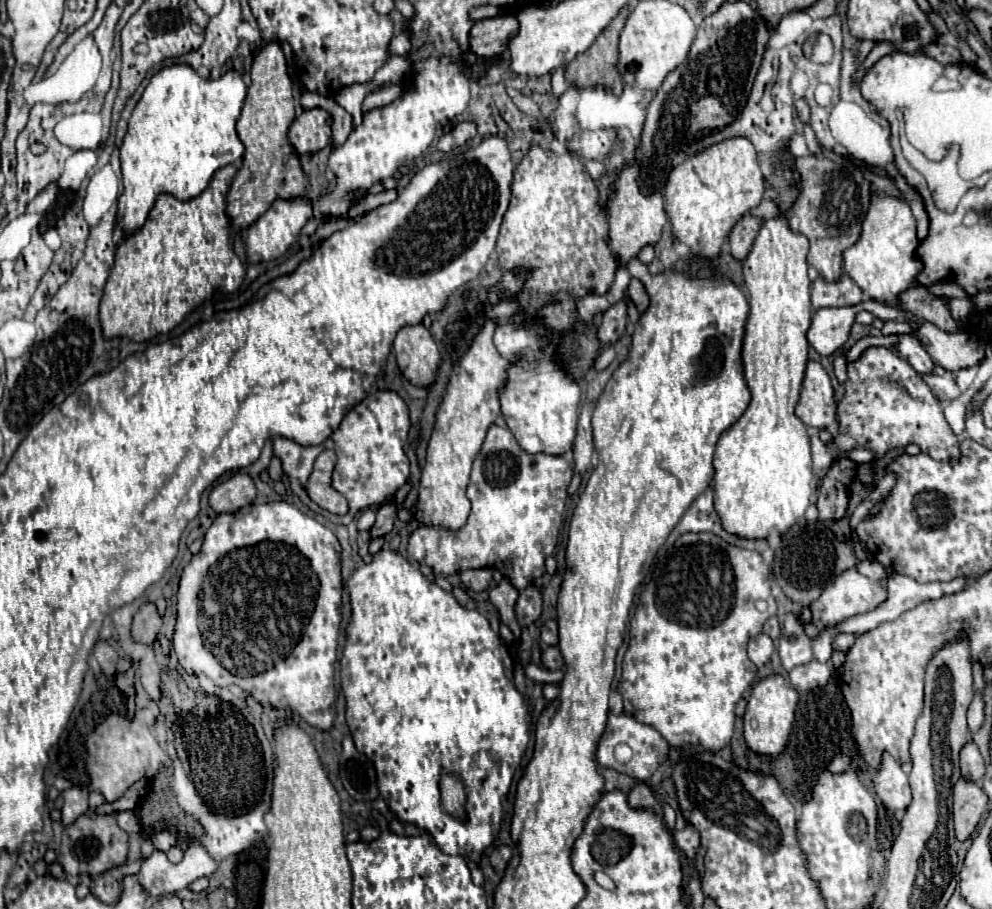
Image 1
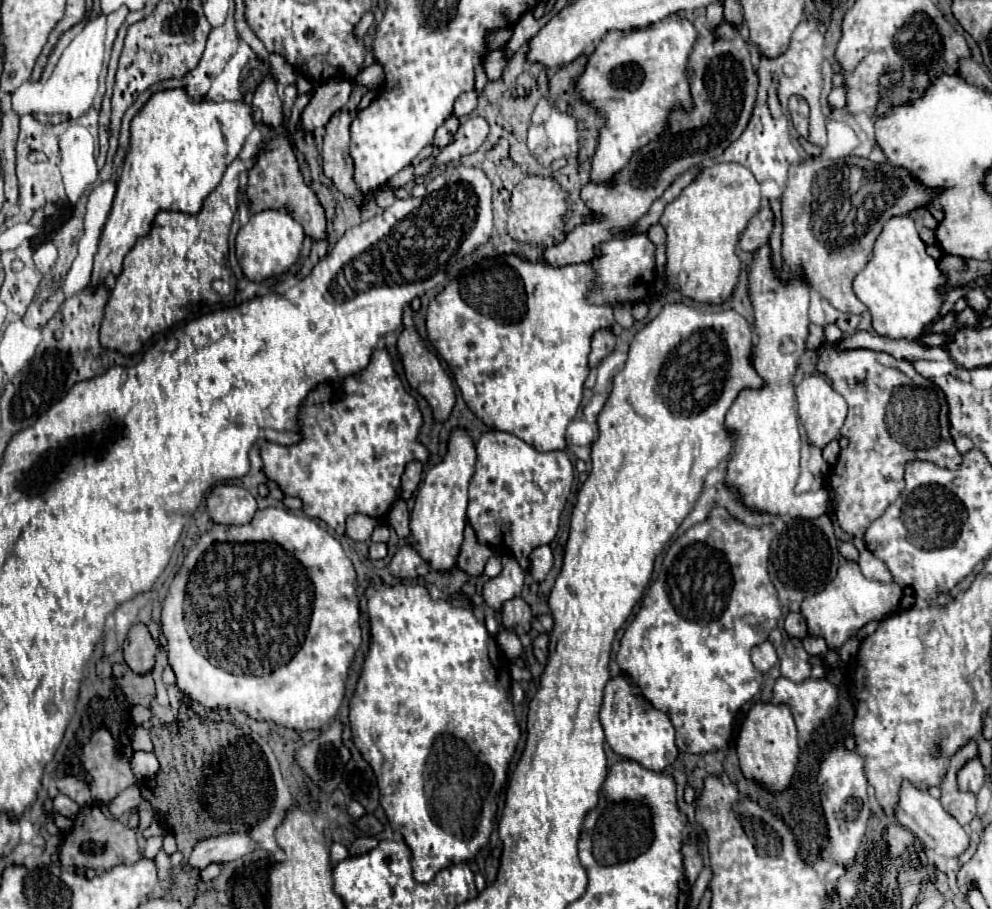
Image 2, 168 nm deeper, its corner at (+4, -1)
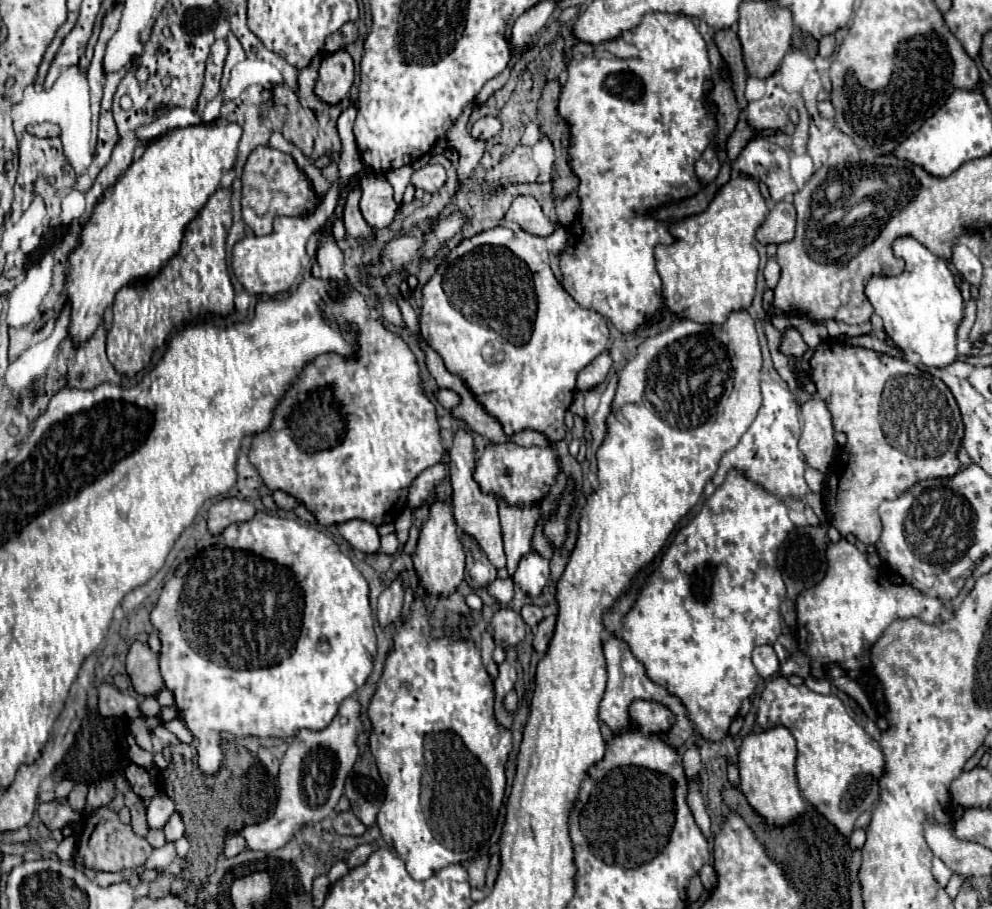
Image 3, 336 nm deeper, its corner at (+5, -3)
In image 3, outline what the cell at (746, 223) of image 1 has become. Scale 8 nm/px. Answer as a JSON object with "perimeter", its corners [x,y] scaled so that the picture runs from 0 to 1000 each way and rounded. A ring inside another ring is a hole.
{"perimeter":[[[787,221],[775,232],[771,245],[763,254],[763,265],[769,270],[791,267],[801,259],[801,228],[799,223]]]}

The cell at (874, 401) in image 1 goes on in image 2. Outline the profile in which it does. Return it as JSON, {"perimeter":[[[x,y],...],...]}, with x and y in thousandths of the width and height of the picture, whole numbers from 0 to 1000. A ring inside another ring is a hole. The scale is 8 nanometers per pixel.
{"perimeter":[[[831,384],[825,393],[823,406],[831,410],[837,419],[841,430],[845,430],[853,443],[855,443],[855,459],[847,472],[847,479],[855,481],[857,490],[847,496],[847,503],[837,520],[835,534],[837,542],[843,549],[843,571],[845,578],[859,591],[871,591],[875,578],[883,573],[897,553],[901,553],[911,536],[911,509],[929,505],[929,507],[940,507],[946,514],[952,516],[964,516],[970,507],[970,501],[962,492],[960,479],[958,479],[958,465],[956,465],[956,450],[950,430],[927,415],[919,399],[915,397],[901,397],[895,388],[885,388],[885,386],[875,386],[875,384],[863,384],[863,386],[843,386],[843,384]],[[905,410],[911,415],[905,417]],[[905,426],[929,426],[931,435],[903,435]],[[901,437],[901,454],[895,454]]]}

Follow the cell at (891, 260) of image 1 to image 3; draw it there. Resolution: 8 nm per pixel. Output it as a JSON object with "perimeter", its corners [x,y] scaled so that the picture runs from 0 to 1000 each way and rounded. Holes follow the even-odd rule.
{"perimeter":[[[908,261],[900,267],[904,283],[912,285],[912,298],[906,305],[880,305],[874,311],[874,327],[882,344],[890,349],[892,366],[902,380],[924,388],[930,402],[955,404],[965,397],[965,362],[973,349],[973,336],[963,305],[955,289],[924,267],[920,261]]]}

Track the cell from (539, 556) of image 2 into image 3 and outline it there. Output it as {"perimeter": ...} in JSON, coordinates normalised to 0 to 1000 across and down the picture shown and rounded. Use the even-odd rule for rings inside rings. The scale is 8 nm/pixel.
{"perimeter":[[[537,606],[529,615],[525,615],[517,633],[519,644],[525,646],[535,659],[545,655],[551,637],[553,637],[553,617]]]}

